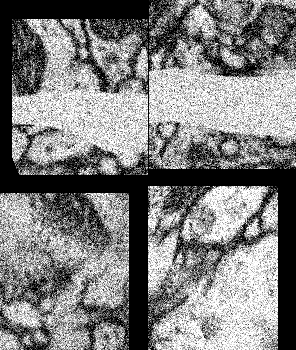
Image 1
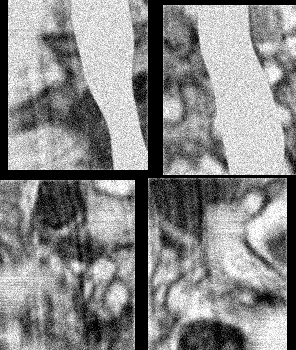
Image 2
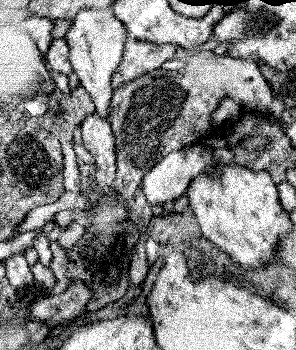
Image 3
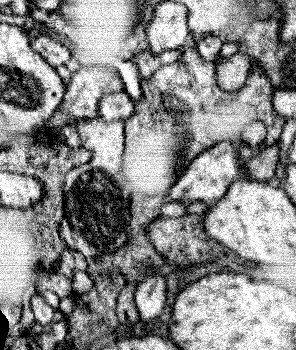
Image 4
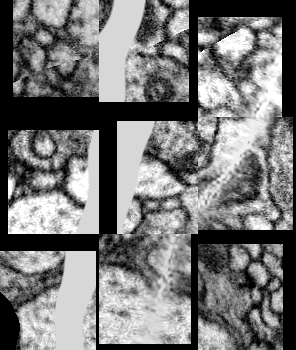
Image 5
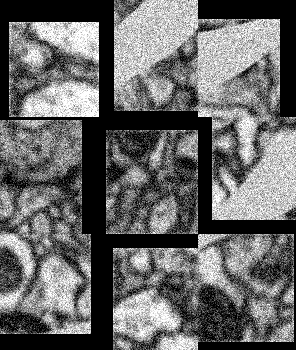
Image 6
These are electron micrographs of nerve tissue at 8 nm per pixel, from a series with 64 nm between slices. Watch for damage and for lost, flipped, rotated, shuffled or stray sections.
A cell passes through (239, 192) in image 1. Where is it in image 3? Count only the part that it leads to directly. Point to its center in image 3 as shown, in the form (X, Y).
(171, 176)

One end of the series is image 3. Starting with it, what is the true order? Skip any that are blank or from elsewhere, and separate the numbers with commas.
3, 5, 4, 6, 2, 1

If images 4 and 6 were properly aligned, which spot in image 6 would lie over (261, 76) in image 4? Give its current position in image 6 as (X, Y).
(184, 99)

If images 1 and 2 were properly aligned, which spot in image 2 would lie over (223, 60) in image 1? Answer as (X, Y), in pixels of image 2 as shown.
(279, 79)

